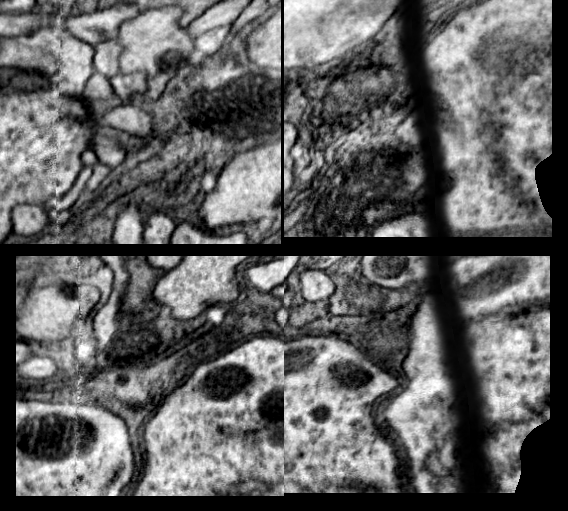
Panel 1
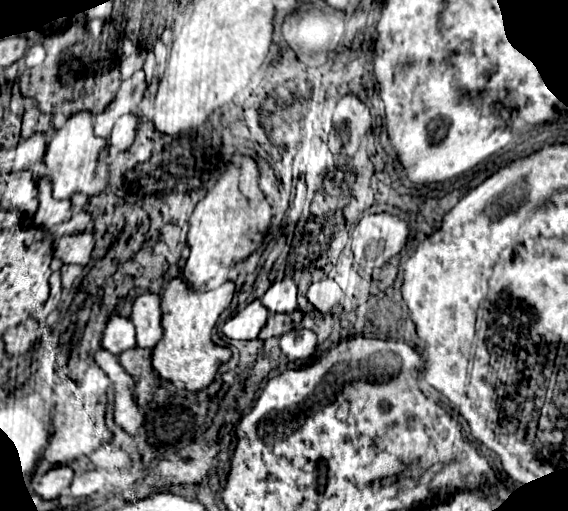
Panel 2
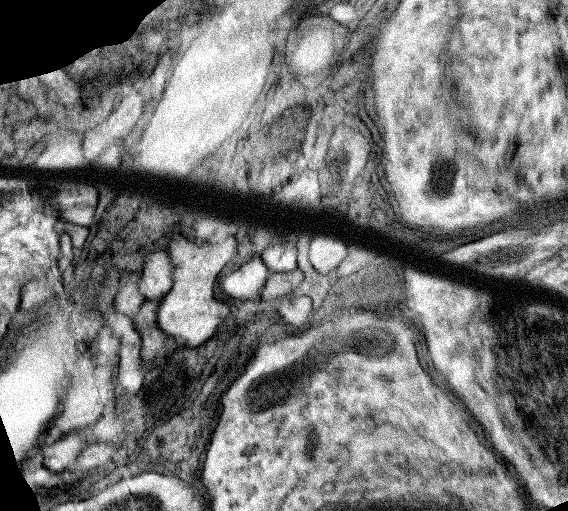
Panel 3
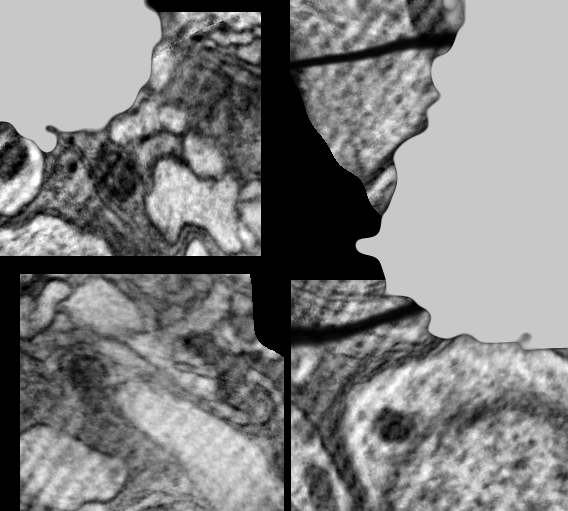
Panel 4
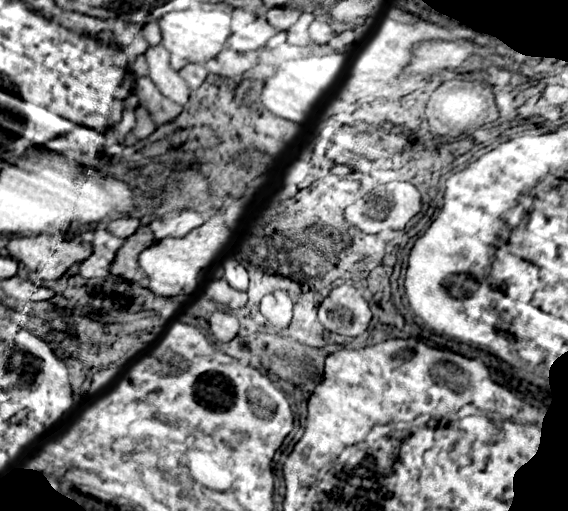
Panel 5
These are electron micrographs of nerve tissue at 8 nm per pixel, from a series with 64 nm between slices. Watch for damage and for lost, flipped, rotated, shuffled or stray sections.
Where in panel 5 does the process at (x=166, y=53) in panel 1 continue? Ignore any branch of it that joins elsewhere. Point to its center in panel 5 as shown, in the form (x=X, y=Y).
(x=193, y=37)

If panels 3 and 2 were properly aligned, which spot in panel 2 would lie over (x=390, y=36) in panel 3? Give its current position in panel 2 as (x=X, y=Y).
(x=384, y=23)

